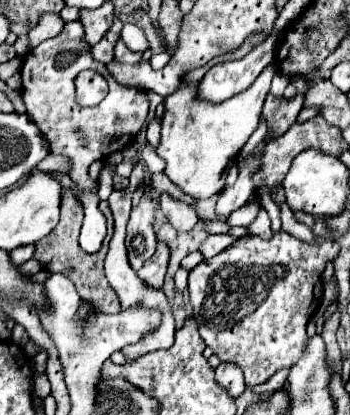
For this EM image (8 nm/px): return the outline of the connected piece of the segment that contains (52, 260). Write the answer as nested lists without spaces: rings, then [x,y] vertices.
[[[64,189],[64,193],[62,193],[62,207],[60,207],[60,221],[58,221],[58,225],[54,227],[54,231],[46,239],[40,239],[36,243],[34,259],[44,269],[50,269],[50,271],[66,275],[76,285],[78,295],[82,299],[86,299],[94,311],[118,313],[120,311],[118,297],[116,297],[114,289],[108,285],[108,281],[104,277],[104,257],[106,257],[106,251],[108,251],[108,241],[112,237],[112,213],[110,213],[108,201],[100,201],[100,211],[104,213],[104,217],[108,221],[108,237],[106,237],[106,241],[104,241],[104,245],[102,245],[102,249],[98,253],[88,255],[78,245],[78,233],[80,233],[80,221],[84,219],[84,207],[68,189]]]

